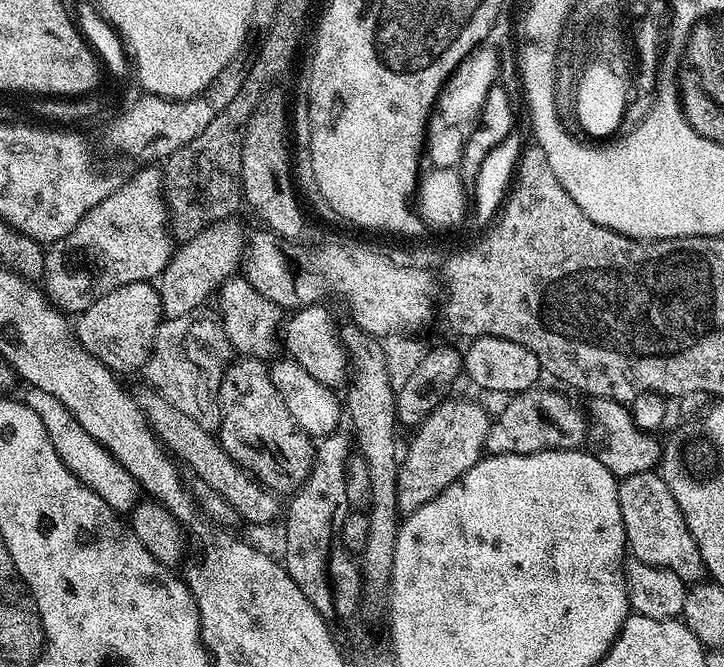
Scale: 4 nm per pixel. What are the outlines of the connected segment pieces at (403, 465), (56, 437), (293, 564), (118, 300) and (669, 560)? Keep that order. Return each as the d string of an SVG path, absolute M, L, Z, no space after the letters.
M441 399L418 425L418 433L408 448L408 457L399 461L397 509L401 513L416 512L426 502L438 498L454 481L466 474L485 455L484 443L490 423L490 412L472 400Z
M32 388L29 393L26 397L28 408L42 418L42 426L46 426L46 434L50 434L50 442L54 442L58 458L62 458L71 472L83 484L90 486L90 490L94 490L94 494L98 494L98 498L105 500L114 511L131 513L132 507L138 503L138 485L134 477L82 428L74 414L70 414L70 410L58 398L54 398L54 394L46 394L37 388Z
M344 430L331 432L315 445L308 481L287 501L286 515L283 517L283 520L285 519L283 566L290 574L290 578L294 578L294 586L298 586L298 590L302 590L306 598L310 598L310 606L314 606L314 610L318 610L318 614L322 614L325 618L332 618L332 615L337 615L338 612L332 587L328 581L328 559L330 546L334 542L334 529L346 512L345 465L350 459L351 448L353 451L353 441L349 433L347 436Z
M139 280L118 290L110 290L98 302L94 302L85 312L79 313L74 327L82 346L98 362L111 368L117 374L143 369L148 357L153 355L157 333L162 323L160 294L151 283Z
M655 471L623 477L618 484L618 506L622 510L627 551L650 566L674 570L685 582L696 582L705 575L702 554L688 526L670 486Z

